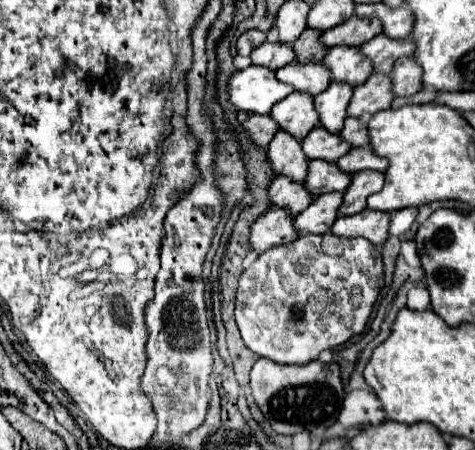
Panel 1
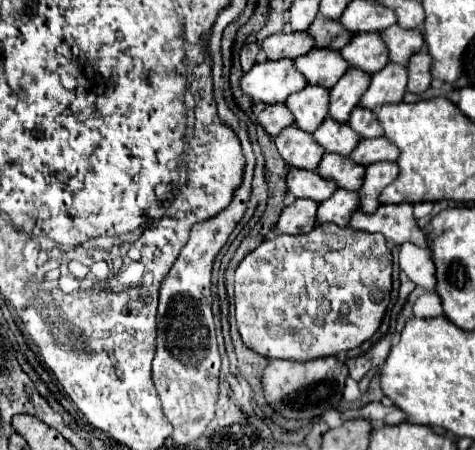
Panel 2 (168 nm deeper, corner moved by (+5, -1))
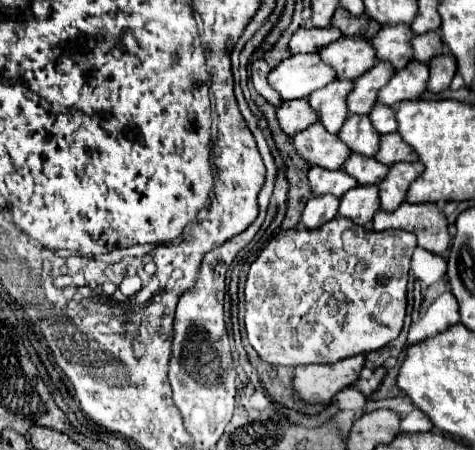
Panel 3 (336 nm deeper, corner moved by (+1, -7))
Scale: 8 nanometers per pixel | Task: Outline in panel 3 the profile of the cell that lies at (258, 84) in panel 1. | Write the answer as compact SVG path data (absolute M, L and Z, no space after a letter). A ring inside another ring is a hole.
M318 52L294 54L282 60L268 76L272 88L282 96L282 100L308 98L314 90L336 80L336 70L326 64Z

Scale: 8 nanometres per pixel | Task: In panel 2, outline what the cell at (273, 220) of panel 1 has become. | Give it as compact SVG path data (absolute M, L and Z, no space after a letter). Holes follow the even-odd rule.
M296 200L294 204L282 210L274 230L280 234L302 234L302 232L312 230L316 226L314 224L316 206L318 204L308 202L308 200Z

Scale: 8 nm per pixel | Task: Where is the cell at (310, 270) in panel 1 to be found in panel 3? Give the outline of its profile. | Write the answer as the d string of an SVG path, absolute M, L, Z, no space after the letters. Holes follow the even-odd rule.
M336 216L320 228L280 232L260 252L246 280L246 332L258 356L274 366L328 364L348 356L380 350L398 338L406 316L406 290L416 236L406 230L368 230Z

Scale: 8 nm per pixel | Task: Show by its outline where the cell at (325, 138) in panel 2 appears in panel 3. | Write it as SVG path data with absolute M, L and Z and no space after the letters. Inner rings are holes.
M350 114L338 136L348 144L352 152L358 154L374 156L380 150L380 134L376 132L368 116Z

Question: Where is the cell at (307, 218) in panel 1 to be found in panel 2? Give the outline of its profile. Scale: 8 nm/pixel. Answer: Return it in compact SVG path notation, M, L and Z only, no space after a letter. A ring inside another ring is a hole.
M336 190L328 200L320 202L316 212L316 224L336 224L344 228L354 210L356 210L356 192Z

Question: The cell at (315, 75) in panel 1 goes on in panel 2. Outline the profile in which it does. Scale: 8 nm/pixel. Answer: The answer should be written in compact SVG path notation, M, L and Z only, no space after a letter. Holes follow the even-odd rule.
M310 50L308 54L296 58L294 66L308 84L318 84L324 88L332 88L348 70L338 50Z

